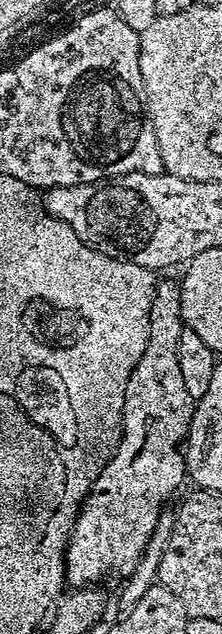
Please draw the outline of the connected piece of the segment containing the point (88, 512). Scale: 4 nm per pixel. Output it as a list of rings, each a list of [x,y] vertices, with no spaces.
[[[157,283],[148,314],[146,350],[142,350],[142,358],[138,358],[138,366],[134,366],[124,387],[120,442],[116,445],[111,460],[104,465],[80,503],[80,513],[76,515],[76,525],[72,527],[68,549],[64,551],[64,579],[72,588],[95,585],[100,582],[96,580],[104,580],[107,576],[128,577],[140,561],[140,555],[144,553],[145,546],[156,531],[156,525],[161,521],[160,507],[180,483],[185,483],[186,469],[181,445],[185,443],[188,434],[194,401],[190,394],[186,394],[182,374],[178,371],[178,338],[183,329],[179,287],[175,283]]]

